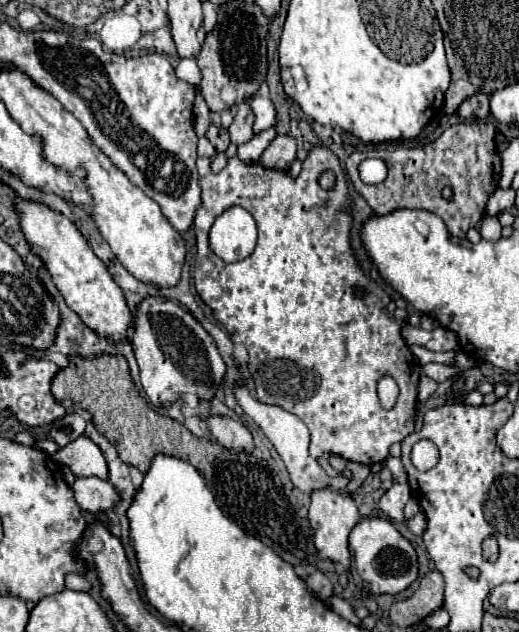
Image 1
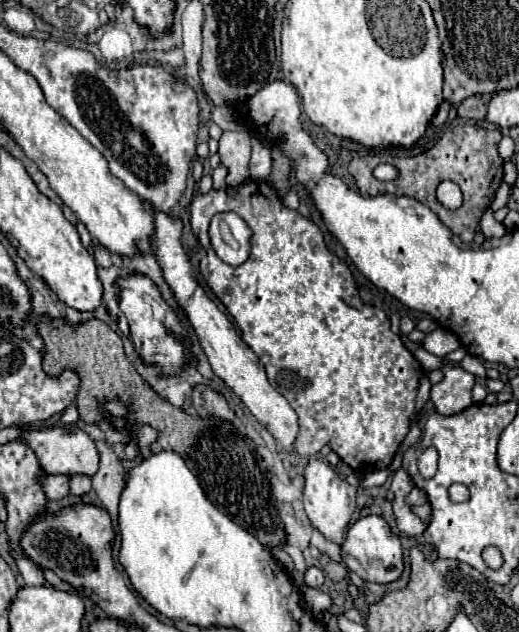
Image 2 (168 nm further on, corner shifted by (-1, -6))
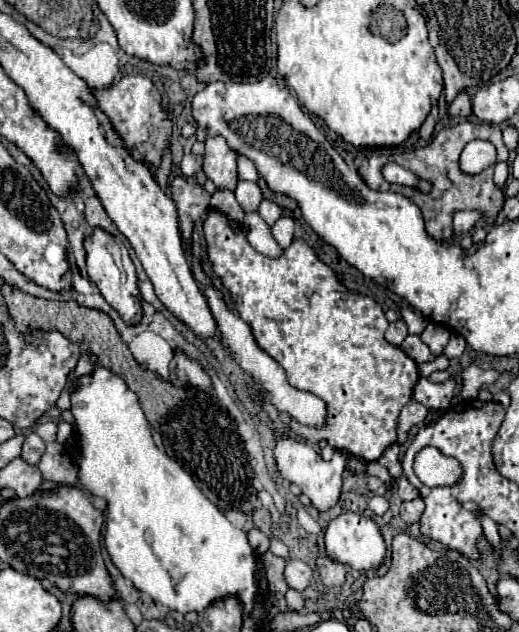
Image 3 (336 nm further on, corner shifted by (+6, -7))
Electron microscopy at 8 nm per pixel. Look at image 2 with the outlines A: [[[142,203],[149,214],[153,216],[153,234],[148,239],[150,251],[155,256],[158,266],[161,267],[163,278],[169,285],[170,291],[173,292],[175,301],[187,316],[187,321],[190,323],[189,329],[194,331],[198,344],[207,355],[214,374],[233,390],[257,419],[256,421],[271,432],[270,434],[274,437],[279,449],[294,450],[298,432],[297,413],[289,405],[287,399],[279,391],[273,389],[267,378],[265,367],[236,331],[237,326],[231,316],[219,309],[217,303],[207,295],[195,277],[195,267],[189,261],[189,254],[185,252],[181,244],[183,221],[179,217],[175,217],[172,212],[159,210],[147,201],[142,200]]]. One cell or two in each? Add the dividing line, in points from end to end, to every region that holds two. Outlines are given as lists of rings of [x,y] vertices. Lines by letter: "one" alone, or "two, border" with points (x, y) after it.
A: one

